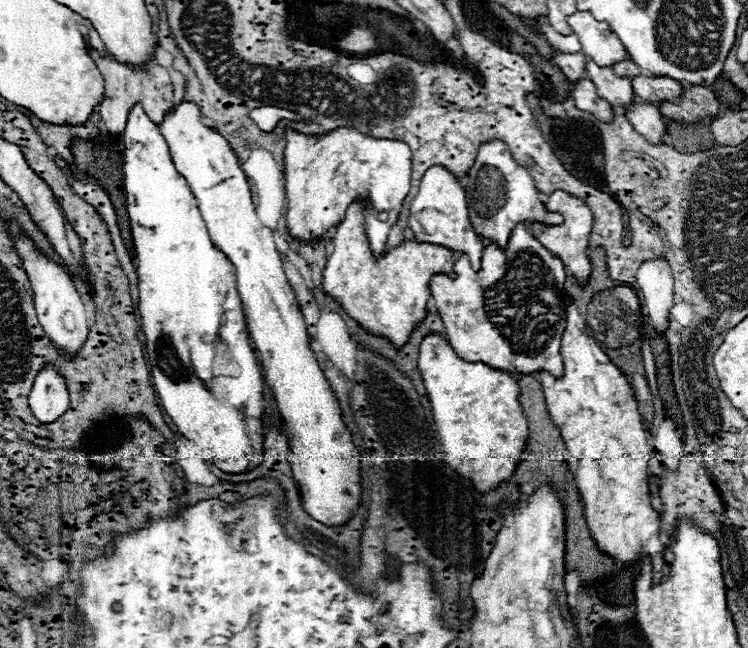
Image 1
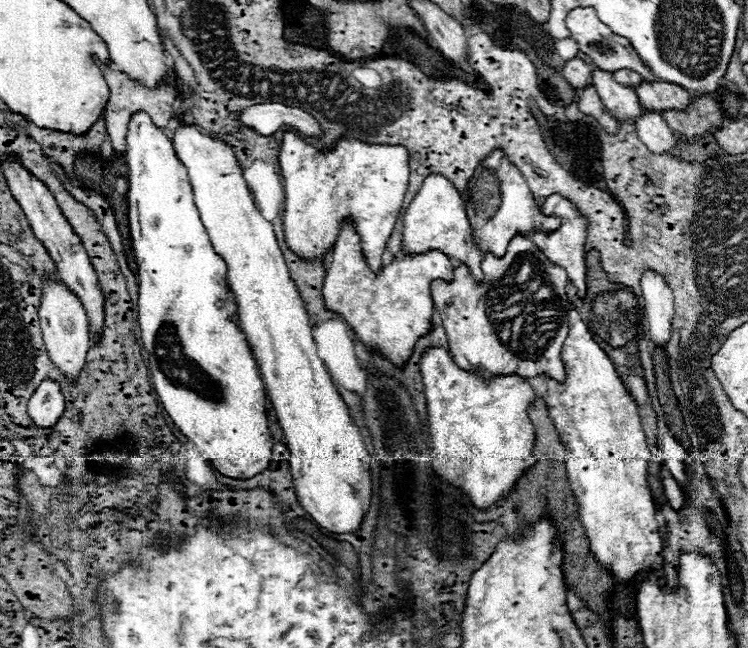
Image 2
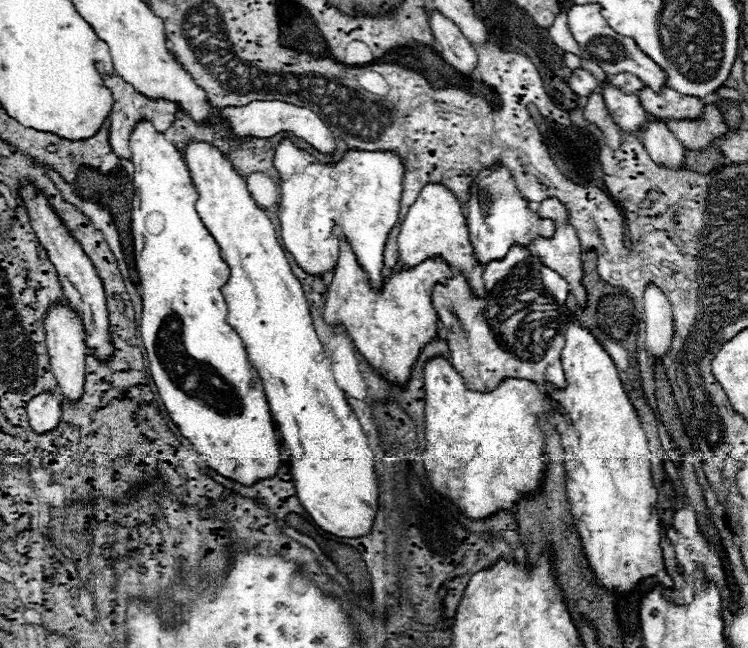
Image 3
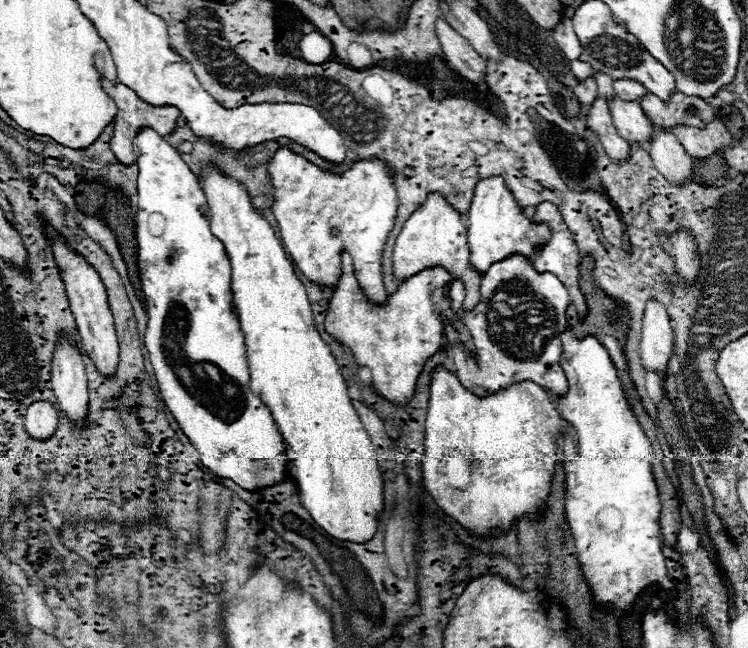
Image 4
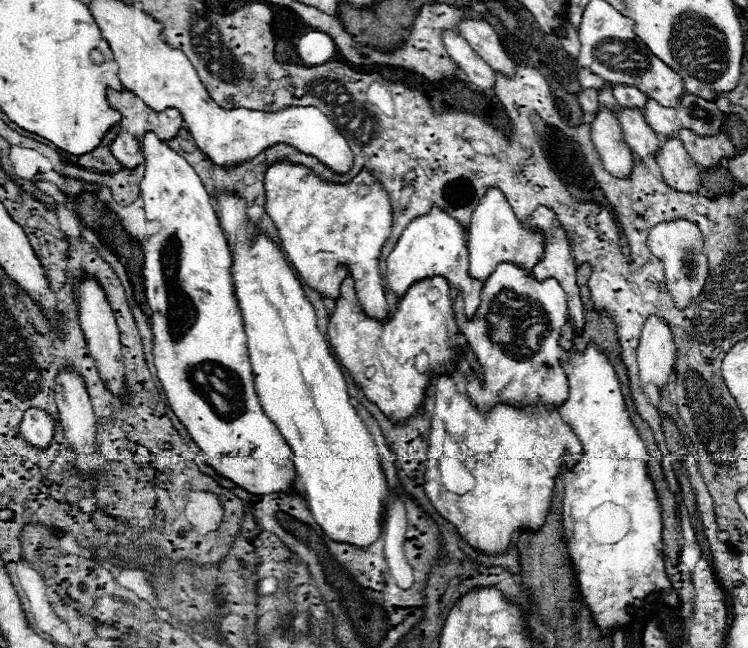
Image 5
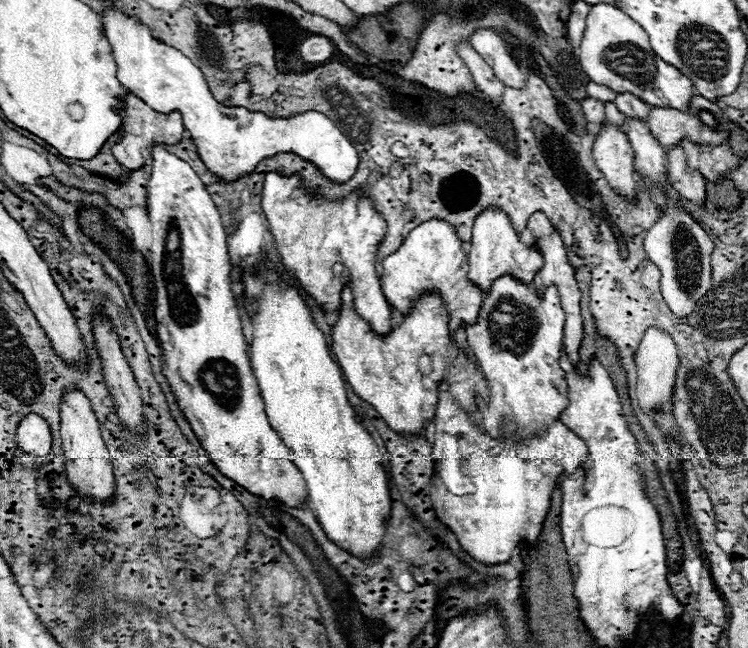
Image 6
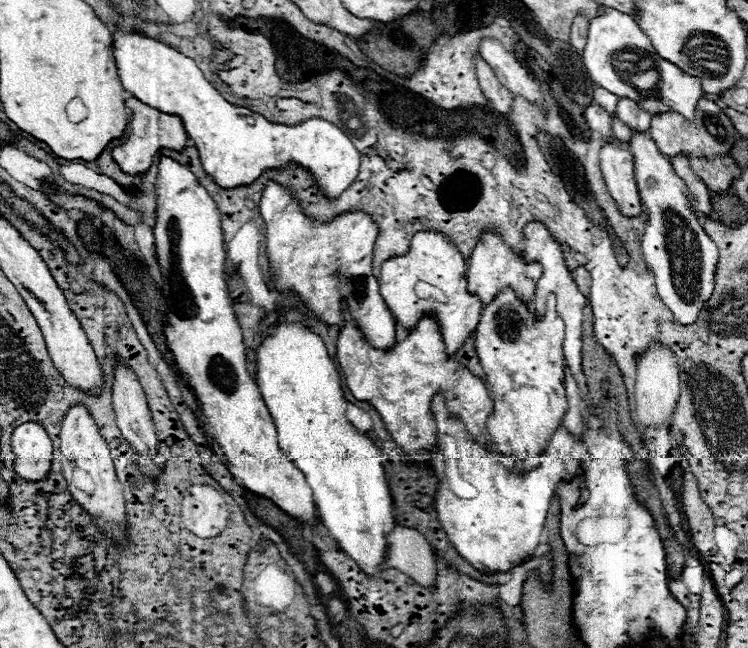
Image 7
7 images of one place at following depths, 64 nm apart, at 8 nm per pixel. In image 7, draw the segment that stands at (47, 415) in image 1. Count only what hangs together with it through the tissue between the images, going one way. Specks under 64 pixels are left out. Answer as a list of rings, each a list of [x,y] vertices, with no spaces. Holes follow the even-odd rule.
[[[26,422],[26,424],[20,424],[14,434],[12,434],[12,450],[14,450],[14,456],[20,464],[14,464],[16,472],[26,478],[26,480],[42,480],[48,470],[50,470],[50,464],[52,464],[52,440],[48,436],[48,432],[38,424],[38,422]]]

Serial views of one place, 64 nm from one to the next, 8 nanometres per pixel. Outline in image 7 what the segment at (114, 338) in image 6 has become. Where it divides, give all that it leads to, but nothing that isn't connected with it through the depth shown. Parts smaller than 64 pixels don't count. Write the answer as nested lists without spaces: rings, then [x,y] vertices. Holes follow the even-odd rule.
[[[116,362],[114,364],[114,382],[112,382],[112,404],[118,420],[118,428],[124,434],[124,438],[132,444],[132,448],[140,454],[140,470],[146,476],[156,476],[160,472],[160,466],[164,466],[164,460],[156,454],[156,434],[154,434],[154,424],[150,418],[150,410],[146,404],[146,396],[142,392],[142,386],[136,380],[136,374],[124,364]]]

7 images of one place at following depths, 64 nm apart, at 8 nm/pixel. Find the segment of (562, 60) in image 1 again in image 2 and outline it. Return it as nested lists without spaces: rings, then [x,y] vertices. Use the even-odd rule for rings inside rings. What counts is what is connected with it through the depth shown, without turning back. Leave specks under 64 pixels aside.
[[[578,56],[572,58],[572,60],[568,60],[568,62],[564,62],[562,76],[568,80],[568,84],[572,88],[584,88],[586,84],[592,82],[592,78],[590,78],[590,64],[586,64]]]

